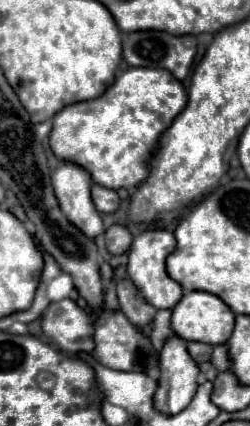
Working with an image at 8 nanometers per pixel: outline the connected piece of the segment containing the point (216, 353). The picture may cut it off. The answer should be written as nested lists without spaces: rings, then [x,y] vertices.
[[[215,345],[213,347],[213,357],[211,357],[211,363],[217,371],[227,371],[231,367],[231,361],[229,361],[229,353],[227,353],[227,347],[225,345]]]

